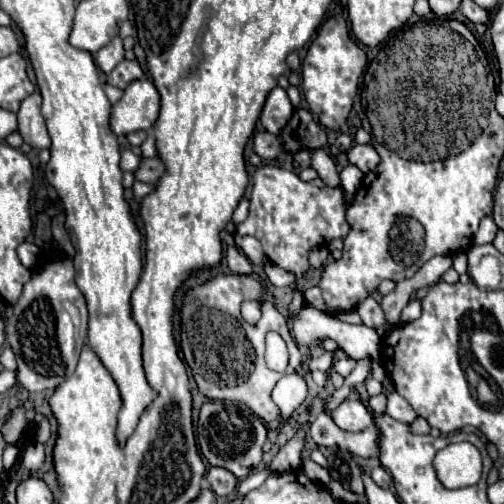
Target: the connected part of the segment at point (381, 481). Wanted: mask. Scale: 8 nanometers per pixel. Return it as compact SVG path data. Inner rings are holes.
M374 466L374 468L370 470L370 476L372 476L372 480L374 480L380 488L390 488L390 484L392 484L392 476L390 476L382 466Z

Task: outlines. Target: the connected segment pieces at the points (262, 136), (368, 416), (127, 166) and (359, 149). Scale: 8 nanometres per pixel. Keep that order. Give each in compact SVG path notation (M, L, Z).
M256 132L252 138L252 148L262 160L274 160L282 152L278 136L270 132Z
M344 400L334 410L326 410L326 414L346 432L362 432L372 424L372 412L360 400Z
M124 150L122 152L122 160L120 160L120 168L124 172L136 172L140 168L140 162L142 162L142 156L136 156L132 150Z
M354 144L354 146L346 152L346 156L348 156L348 162L354 164L354 166L358 166L362 172L370 172L370 170L376 168L376 164L380 162L376 150L374 150L370 144L368 144L368 146Z

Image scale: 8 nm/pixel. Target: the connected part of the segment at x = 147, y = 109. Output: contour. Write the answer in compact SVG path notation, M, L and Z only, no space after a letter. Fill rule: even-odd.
M148 78L134 80L120 102L112 106L110 128L116 136L124 136L136 130L150 130L158 120L160 94Z

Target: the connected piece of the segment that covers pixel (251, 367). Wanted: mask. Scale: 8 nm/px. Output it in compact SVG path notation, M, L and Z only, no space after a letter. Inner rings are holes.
M216 274L208 282L194 286L180 306L180 348L184 362L192 370L198 390L216 400L234 400L248 406L264 422L272 422L280 416L278 406L270 398L270 392L280 380L280 374L268 370L264 362L264 334L268 330L278 332L290 352L290 372L302 366L302 354L294 342L284 316L266 298L262 284L248 274ZM246 300L258 300L262 316L256 324L248 324L240 314L240 304Z

